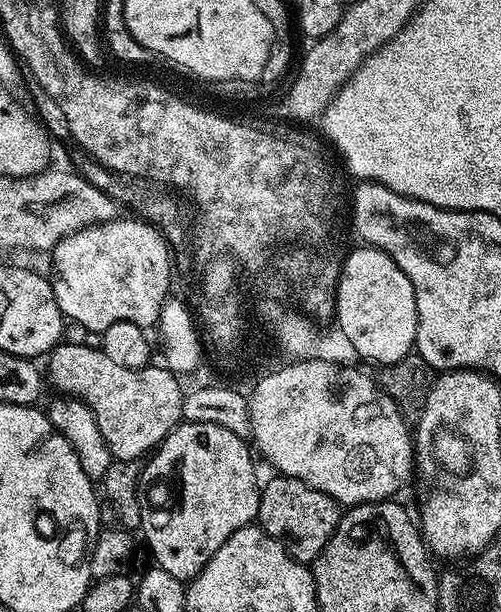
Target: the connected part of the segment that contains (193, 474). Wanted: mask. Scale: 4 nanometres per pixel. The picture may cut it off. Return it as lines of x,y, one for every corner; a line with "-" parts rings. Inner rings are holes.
182,420
144,462
140,488
140,532
145,533
145,541
157,560
154,561
156,568
167,571
167,575
175,575
175,579
182,583
188,583
201,574
211,555
215,555
215,551
219,551
219,547
223,547
223,543
227,543
235,531
257,521
261,485
253,470
249,447
251,451
250,442
246,438
235,435
235,431
227,431
227,427

